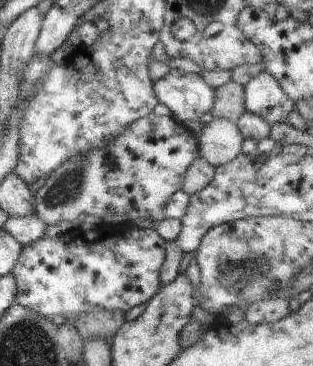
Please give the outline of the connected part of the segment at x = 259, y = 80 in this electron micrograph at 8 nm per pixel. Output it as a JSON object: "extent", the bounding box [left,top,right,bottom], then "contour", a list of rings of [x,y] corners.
{"extent":[244,70,296,127],"contour":[[[261,70],[244,86],[244,105],[247,112],[257,114],[272,127],[286,122],[296,104],[269,72]]]}

